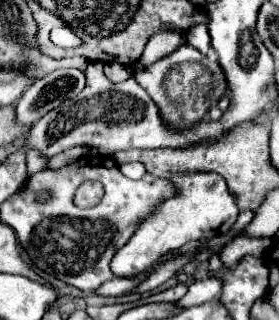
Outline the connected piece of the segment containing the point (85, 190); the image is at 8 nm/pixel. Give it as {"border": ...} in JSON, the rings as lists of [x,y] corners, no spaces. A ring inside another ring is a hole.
{"border":[[[84,181],[74,194],[74,204],[80,208],[96,206],[102,200],[103,194],[103,185],[99,181]]]}

